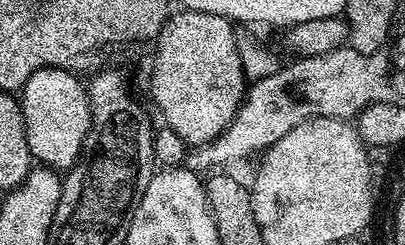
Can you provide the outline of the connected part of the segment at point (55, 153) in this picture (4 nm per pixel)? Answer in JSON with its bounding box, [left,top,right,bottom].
[18,66,92,172]

